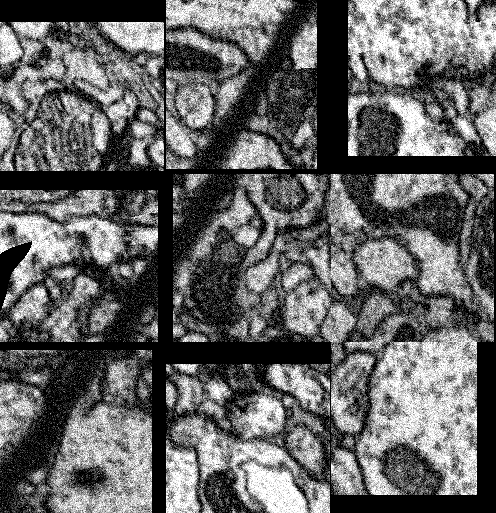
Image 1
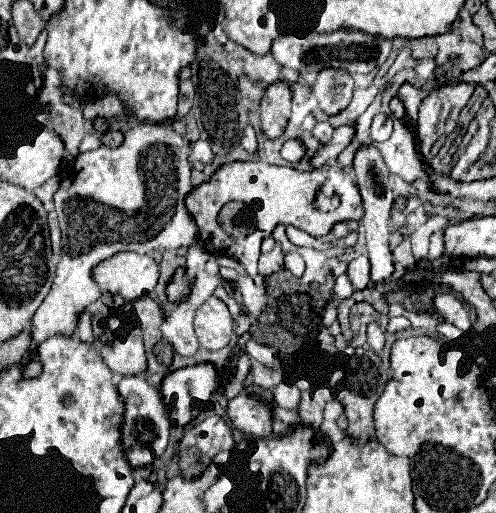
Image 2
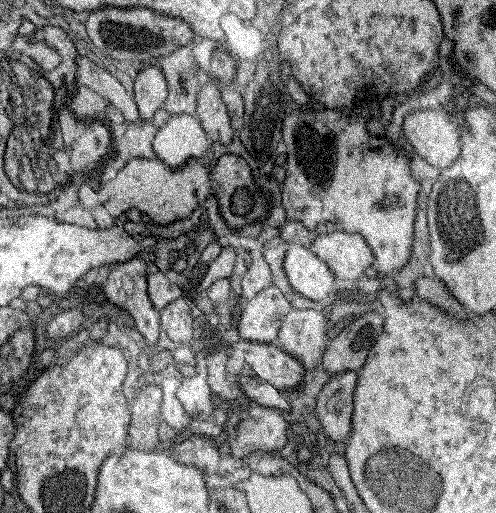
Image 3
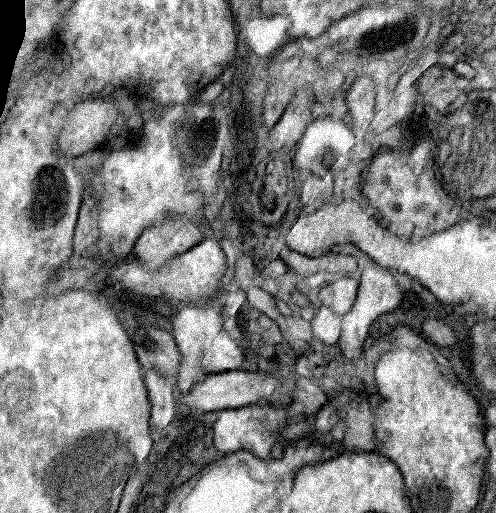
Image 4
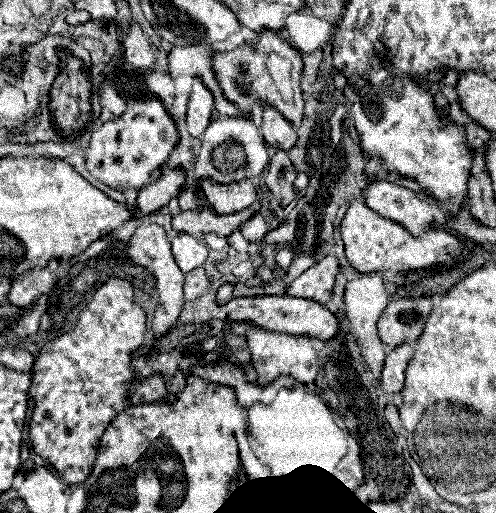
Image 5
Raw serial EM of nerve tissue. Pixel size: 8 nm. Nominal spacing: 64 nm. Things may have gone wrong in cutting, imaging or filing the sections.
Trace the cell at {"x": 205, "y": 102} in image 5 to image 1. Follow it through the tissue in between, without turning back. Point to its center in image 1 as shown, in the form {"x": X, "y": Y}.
{"x": 196, "y": 103}

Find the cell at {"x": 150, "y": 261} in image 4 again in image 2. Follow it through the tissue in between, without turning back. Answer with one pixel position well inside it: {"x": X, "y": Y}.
{"x": 131, "y": 275}

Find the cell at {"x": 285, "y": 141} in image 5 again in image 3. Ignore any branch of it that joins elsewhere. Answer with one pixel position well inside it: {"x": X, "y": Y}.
{"x": 214, "y": 118}

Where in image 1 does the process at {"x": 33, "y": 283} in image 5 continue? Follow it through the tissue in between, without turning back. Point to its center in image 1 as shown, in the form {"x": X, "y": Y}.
{"x": 33, "y": 309}

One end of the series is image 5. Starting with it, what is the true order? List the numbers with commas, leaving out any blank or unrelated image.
5, 4, 3, 1, 2

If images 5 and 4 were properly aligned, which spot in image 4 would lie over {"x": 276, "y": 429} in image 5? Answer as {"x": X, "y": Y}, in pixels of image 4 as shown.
{"x": 249, "y": 503}

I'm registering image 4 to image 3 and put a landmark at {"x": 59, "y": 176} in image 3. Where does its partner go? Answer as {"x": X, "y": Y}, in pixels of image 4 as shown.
{"x": 451, "y": 185}

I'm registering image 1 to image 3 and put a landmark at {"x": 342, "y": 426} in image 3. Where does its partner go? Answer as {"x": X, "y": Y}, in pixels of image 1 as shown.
{"x": 354, "y": 414}

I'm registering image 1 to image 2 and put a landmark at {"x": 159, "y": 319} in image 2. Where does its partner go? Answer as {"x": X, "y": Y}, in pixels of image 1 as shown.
{"x": 355, "y": 307}

